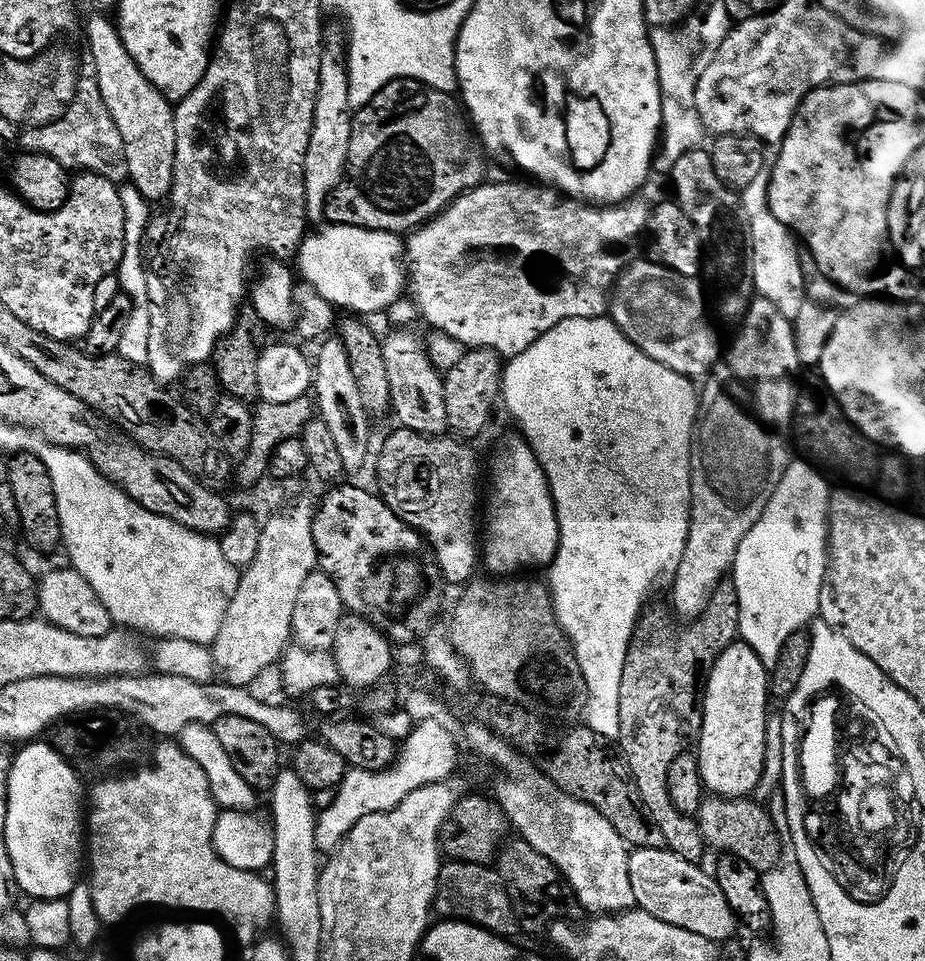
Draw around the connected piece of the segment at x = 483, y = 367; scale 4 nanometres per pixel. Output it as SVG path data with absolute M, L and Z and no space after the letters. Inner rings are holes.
M468 348L454 366L443 373L444 393L446 394L446 422L457 437L472 438L488 424L492 411L498 408L500 395L500 377L502 375L502 357L488 348Z

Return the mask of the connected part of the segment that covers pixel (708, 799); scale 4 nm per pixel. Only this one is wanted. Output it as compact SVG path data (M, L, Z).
M715 794L705 795L700 804L698 823L703 843L717 848L717 853L731 854L750 862L758 870L772 870L780 860L780 836L772 816L752 798L729 798Z

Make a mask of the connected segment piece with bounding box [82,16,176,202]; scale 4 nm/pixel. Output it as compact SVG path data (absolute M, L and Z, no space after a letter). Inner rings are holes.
M92 16L88 21L83 21L82 36L86 41L86 51L94 62L98 90L102 94L102 102L114 118L114 126L118 126L118 134L122 134L124 157L128 167L128 180L149 202L163 201L172 188L172 171L174 170L174 108L173 105L148 81L138 70L134 58L126 50L115 23L104 16Z

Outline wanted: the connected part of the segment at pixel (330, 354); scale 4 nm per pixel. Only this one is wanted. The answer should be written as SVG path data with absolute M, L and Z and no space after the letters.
M324 338L314 356L314 408L322 422L330 430L335 449L342 458L345 473L356 472L368 460L368 443L372 440L370 417L362 406L362 397L350 371L350 358L346 358L346 346L339 338Z

